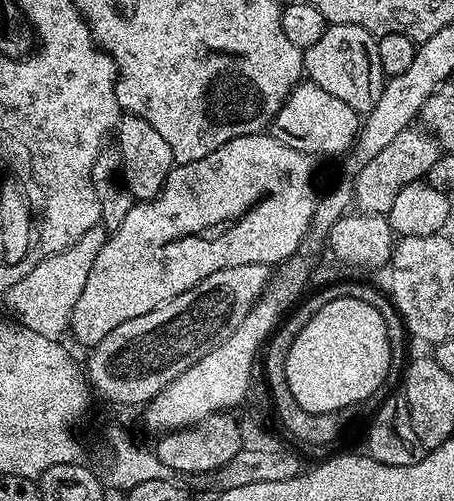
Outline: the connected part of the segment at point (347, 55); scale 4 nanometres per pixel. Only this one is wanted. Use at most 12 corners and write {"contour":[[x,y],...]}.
{"contour":[[329,24],[303,50],[309,82],[359,113],[388,78],[368,29]]}

